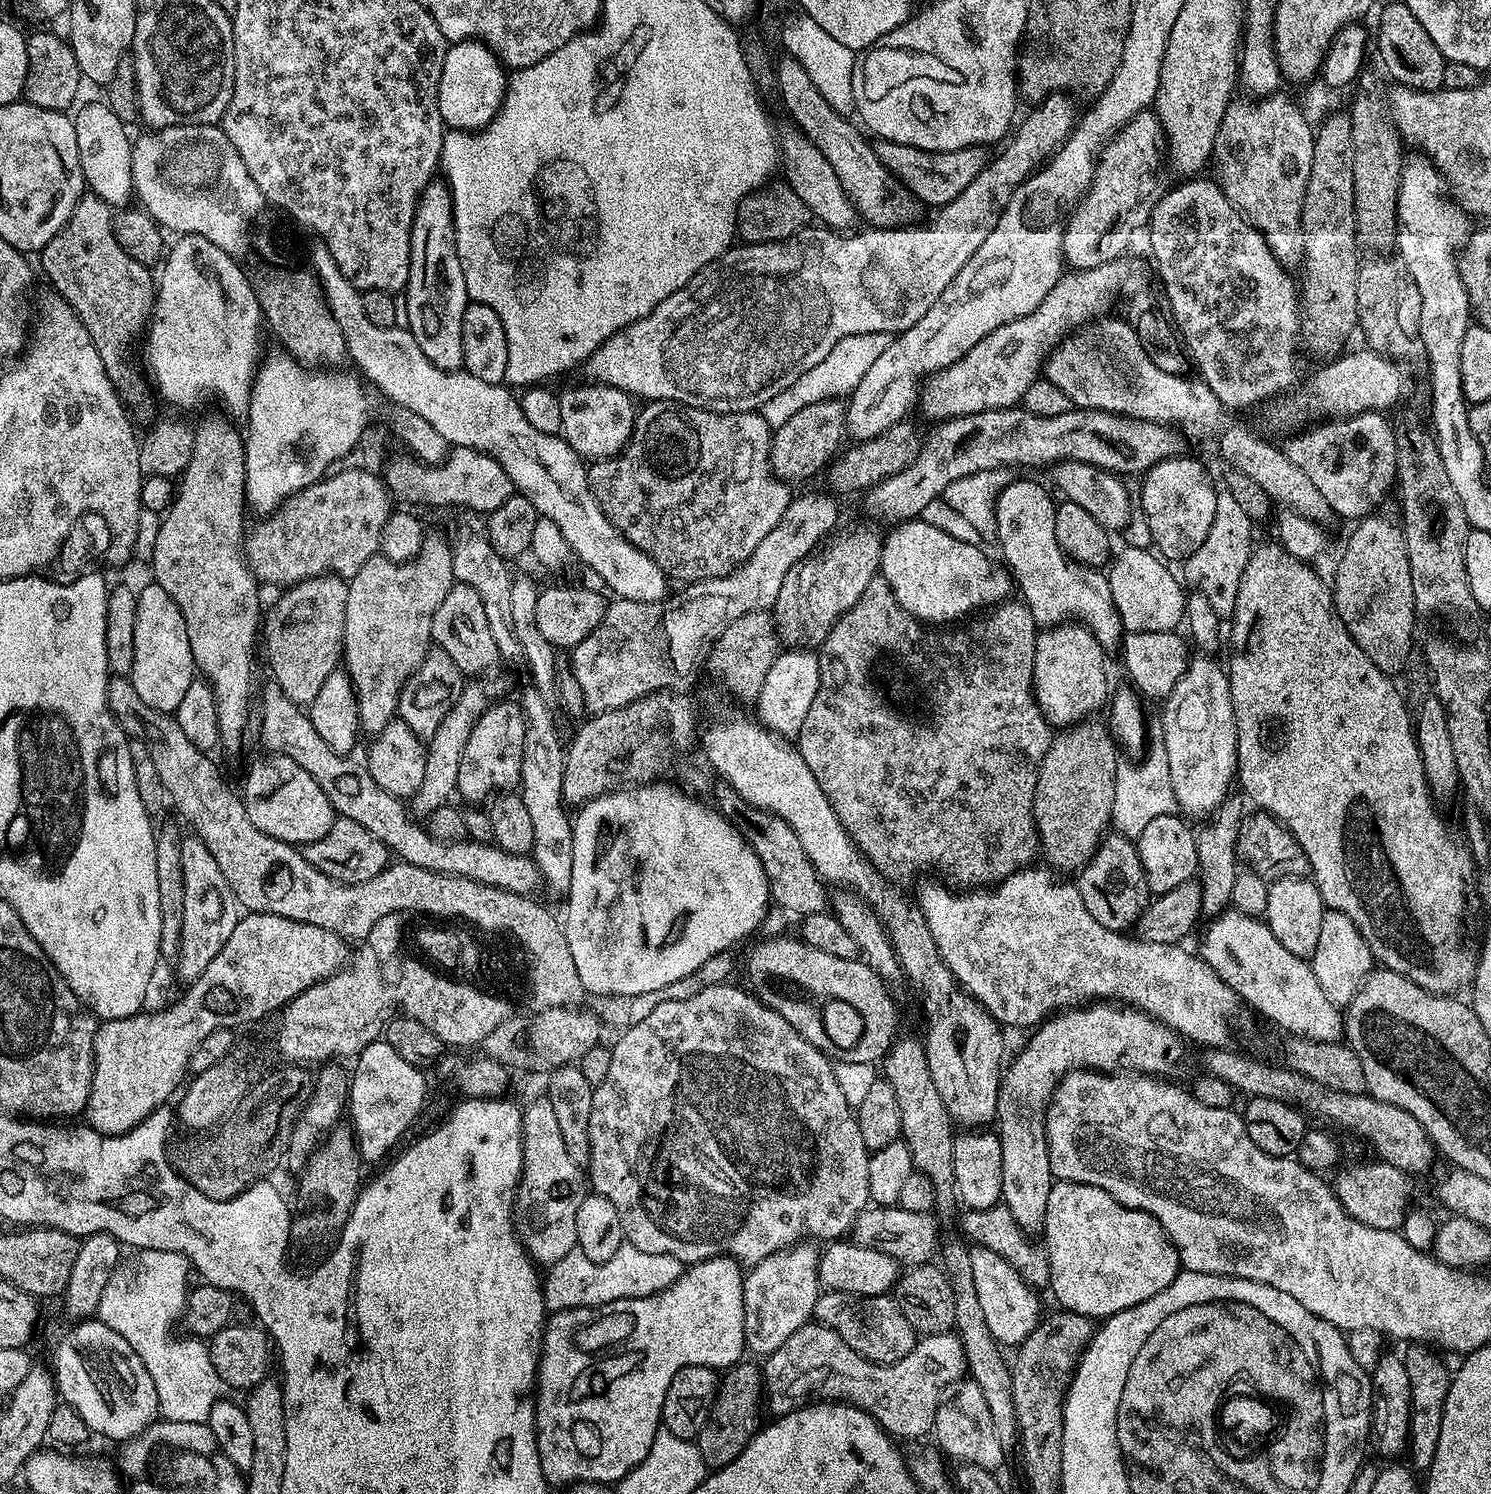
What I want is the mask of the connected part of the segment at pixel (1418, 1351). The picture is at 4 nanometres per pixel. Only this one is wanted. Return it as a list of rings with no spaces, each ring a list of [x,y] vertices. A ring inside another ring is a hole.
[[[1412,1342],[1402,1352],[1406,1374],[1410,1378],[1410,1430],[1408,1446],[1411,1463],[1417,1469],[1427,1470],[1432,1465],[1434,1454],[1438,1450],[1438,1438],[1442,1435],[1442,1414],[1446,1406],[1446,1394],[1452,1381],[1450,1368],[1447,1368],[1429,1345],[1423,1342]]]

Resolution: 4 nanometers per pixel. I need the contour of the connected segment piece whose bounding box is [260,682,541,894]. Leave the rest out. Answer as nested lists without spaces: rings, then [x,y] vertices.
[[[268,682],[260,696],[260,740],[268,747],[269,753],[298,762],[298,766],[302,766],[302,770],[306,770],[306,774],[322,786],[337,817],[366,826],[374,838],[381,840],[395,855],[397,852],[403,863],[422,866],[431,872],[444,872],[448,876],[465,876],[474,882],[494,884],[507,892],[532,894],[536,884],[538,888],[541,883],[540,872],[531,855],[515,856],[496,847],[495,843],[434,840],[427,830],[421,825],[419,828],[408,818],[407,809],[400,805],[403,804],[401,797],[392,796],[374,782],[367,763],[360,761],[359,764],[351,760],[351,755],[330,750],[322,734],[314,730],[314,722],[310,722],[307,711],[301,705],[290,702],[275,682]]]

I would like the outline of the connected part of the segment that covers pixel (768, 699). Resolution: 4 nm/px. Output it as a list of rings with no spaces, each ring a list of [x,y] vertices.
[[[781,651],[770,666],[770,674],[766,674],[760,696],[754,702],[754,708],[760,711],[759,723],[777,737],[795,741],[802,730],[802,722],[806,722],[806,713],[810,711],[810,702],[814,702],[819,681],[820,658],[815,651]]]

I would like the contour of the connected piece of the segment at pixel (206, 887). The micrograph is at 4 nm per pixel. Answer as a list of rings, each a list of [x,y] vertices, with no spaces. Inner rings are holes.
[[[188,834],[180,841],[182,846],[182,874],[186,886],[186,902],[182,906],[182,930],[180,931],[180,948],[176,951],[176,976],[184,980],[185,985],[193,984],[218,958],[218,950],[226,946],[226,938],[234,934],[234,926],[240,920],[242,909],[236,903],[236,895],[226,882],[226,874],[218,870],[214,854],[194,834]]]

